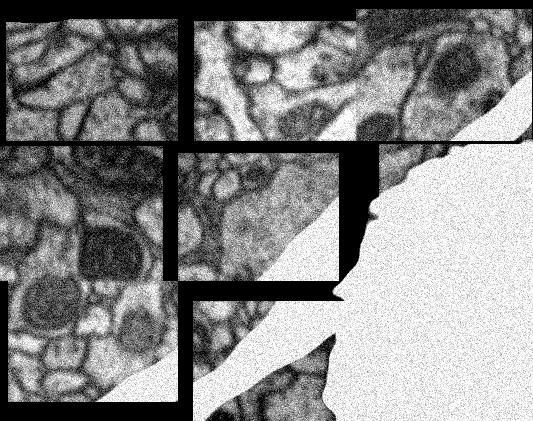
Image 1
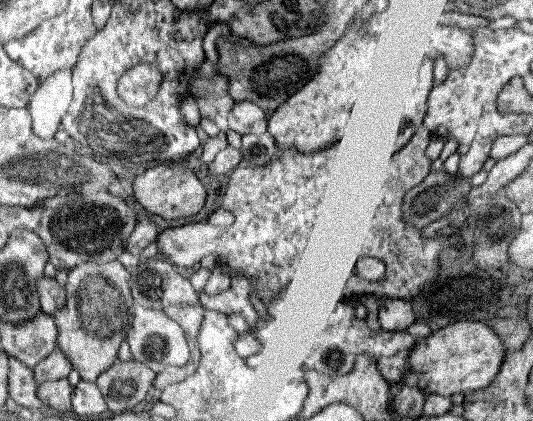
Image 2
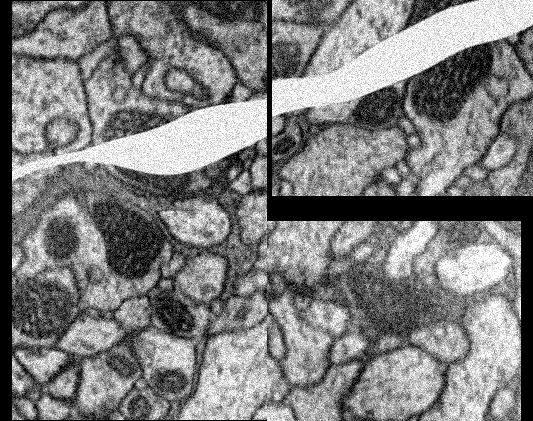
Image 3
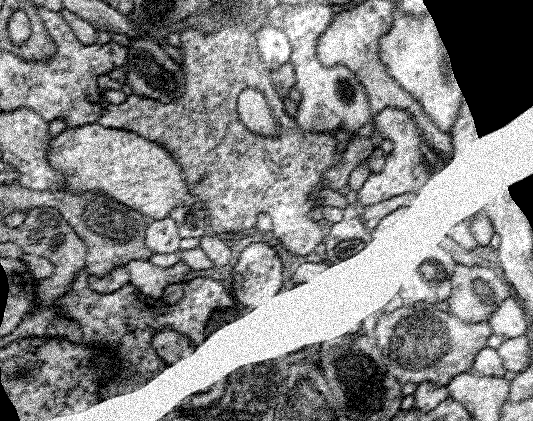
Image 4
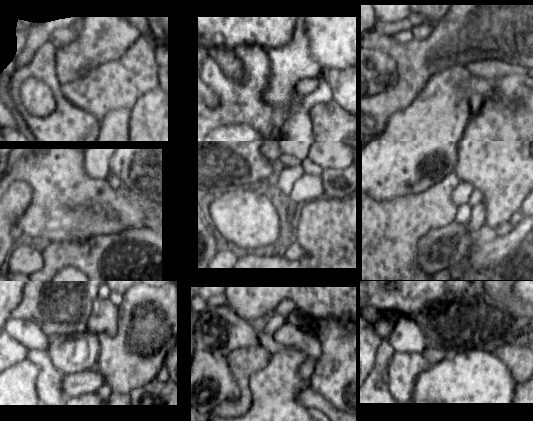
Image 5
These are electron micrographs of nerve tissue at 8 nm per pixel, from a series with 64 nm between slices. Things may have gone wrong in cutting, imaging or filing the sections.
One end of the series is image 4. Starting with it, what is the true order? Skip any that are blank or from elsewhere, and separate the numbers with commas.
4, 2, 5, 1, 3

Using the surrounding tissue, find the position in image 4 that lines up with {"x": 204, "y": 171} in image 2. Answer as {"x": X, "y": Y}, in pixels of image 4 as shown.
{"x": 227, "y": 262}

